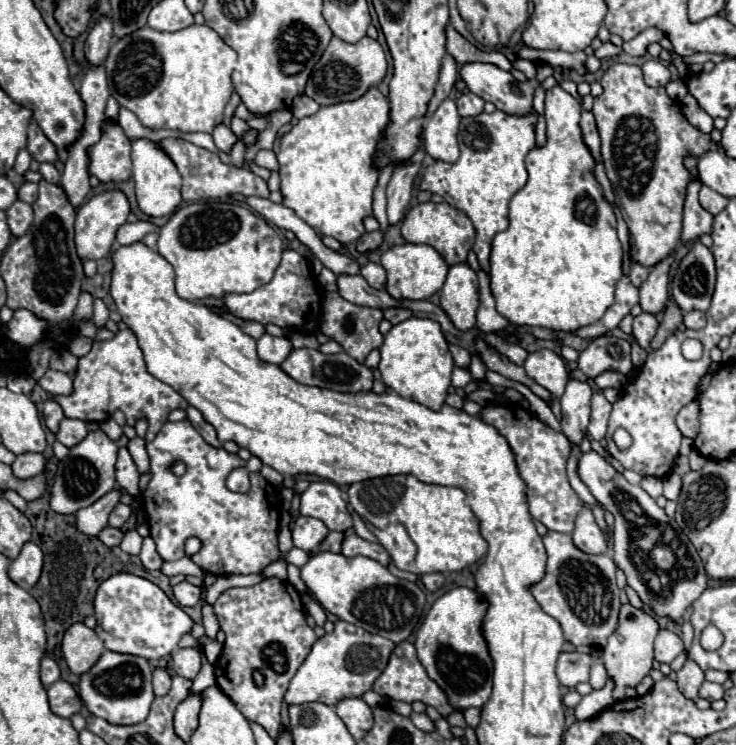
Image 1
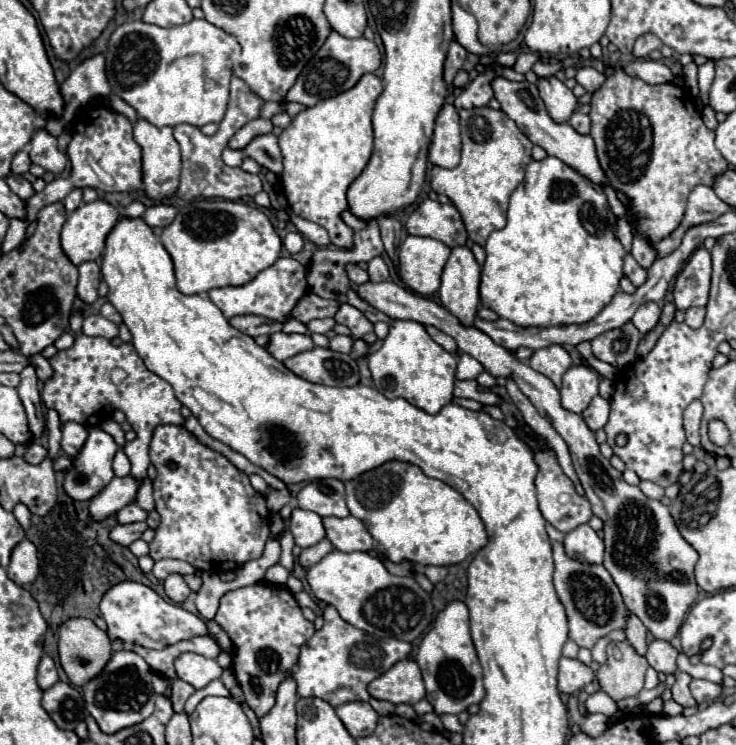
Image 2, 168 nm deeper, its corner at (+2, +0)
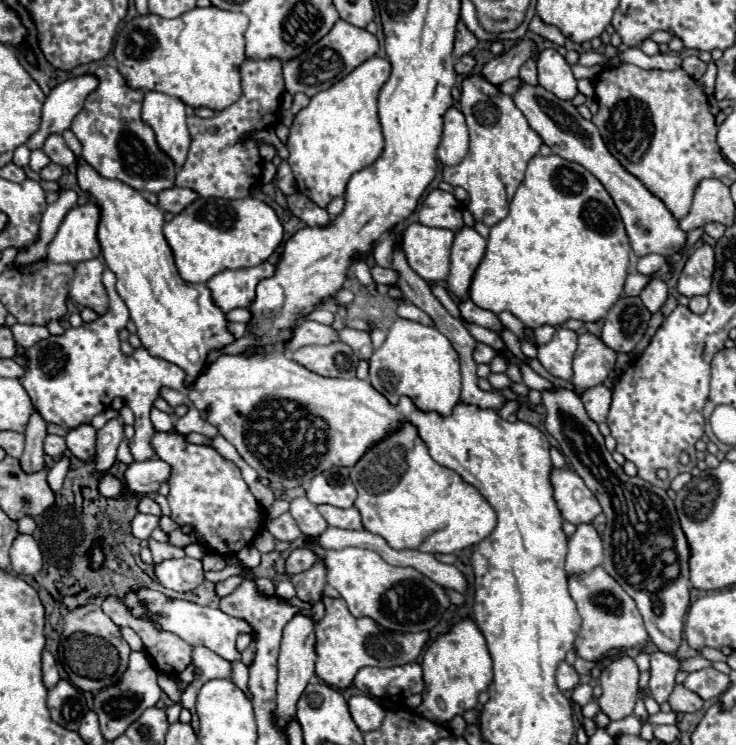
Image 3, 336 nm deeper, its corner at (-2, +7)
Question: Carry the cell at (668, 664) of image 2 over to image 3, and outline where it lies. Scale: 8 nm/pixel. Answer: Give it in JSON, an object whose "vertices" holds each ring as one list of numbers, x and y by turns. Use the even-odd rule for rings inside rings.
{"vertices":[[656,650,654,654,650,654,650,694,652,694,652,698,658,704,668,700,668,696,674,688,674,676,678,670,694,672,694,670,702,670,708,666,712,666,712,662,706,660,704,656,696,656,696,658,678,662,676,656]]}

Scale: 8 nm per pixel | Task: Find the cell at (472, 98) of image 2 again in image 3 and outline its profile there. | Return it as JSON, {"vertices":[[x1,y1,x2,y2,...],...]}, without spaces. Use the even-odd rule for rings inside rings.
{"vertices":[[520,40,518,44,514,44,510,50,506,50,504,54,492,58,484,68,482,74,486,76,486,80,490,80,492,84,500,86,502,82,506,82,508,78,516,78,520,66,528,60,536,56,536,42,534,40]]}

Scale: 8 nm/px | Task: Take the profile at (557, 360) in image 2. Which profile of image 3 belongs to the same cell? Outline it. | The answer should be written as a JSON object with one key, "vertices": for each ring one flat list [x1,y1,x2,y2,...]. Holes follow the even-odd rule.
{"vertices":[[560,326,548,344,538,346,540,364,554,376,570,380,572,378,572,358,576,352,578,334,566,326]]}

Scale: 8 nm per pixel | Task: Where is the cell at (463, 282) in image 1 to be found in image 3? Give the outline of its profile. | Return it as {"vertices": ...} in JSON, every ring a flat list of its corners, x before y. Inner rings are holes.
{"vertices":[[464,226,452,244,452,260,450,260,450,276,448,288,458,296,466,298,468,288,478,268,482,256,486,252,486,240,470,226]]}

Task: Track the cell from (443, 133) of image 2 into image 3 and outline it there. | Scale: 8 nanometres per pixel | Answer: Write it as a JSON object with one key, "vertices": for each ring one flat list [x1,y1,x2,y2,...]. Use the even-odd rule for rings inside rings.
{"vertices":[[450,108,444,116,444,136,436,154,444,166,456,166,468,154,468,128,456,108]]}

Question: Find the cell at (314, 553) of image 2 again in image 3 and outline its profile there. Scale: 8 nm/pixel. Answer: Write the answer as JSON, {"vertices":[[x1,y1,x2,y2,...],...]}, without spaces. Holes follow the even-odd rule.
{"vertices":[[298,548,298,550,292,550,290,556,286,558,284,570,288,576,300,574,300,572,308,570,314,562,316,562,316,554,310,548]]}

